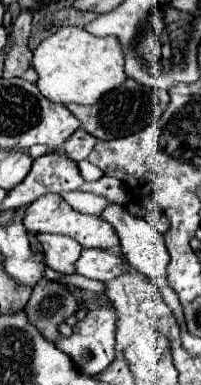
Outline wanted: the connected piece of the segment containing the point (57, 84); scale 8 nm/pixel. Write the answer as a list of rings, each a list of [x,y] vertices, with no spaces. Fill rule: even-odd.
[[[60,27],[54,35],[44,39],[36,47],[32,65],[34,65],[36,73],[40,75],[36,85],[42,91],[42,95],[46,95],[50,101],[62,103],[62,105],[66,105],[66,103],[92,105],[92,103],[96,103],[96,99],[100,99],[100,95],[104,95],[104,91],[116,89],[116,87],[120,87],[120,83],[124,83],[128,79],[128,75],[124,71],[124,55],[122,55],[120,41],[114,37],[96,37],[96,35],[88,33],[84,27]]]

